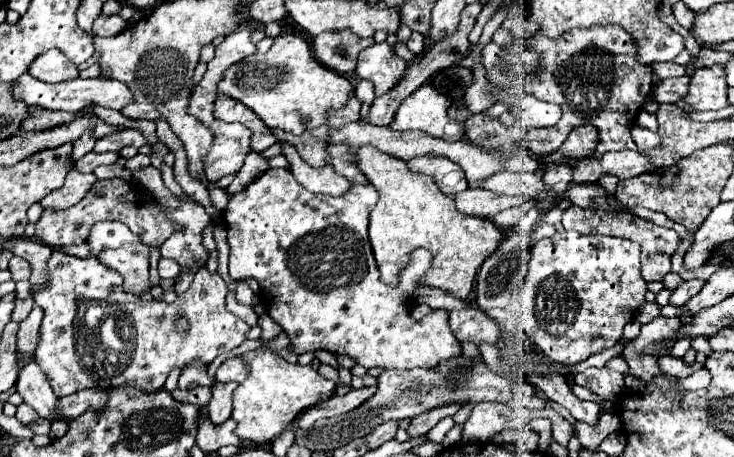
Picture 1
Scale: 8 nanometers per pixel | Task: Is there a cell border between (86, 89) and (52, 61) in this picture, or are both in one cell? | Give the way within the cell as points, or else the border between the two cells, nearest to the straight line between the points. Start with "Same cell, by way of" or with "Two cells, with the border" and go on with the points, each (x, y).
Two cells, with the border (28, 73), (31, 74), (33, 78), (36, 78), (41, 82), (51, 83), (52, 85), (58, 85), (58, 83), (71, 81), (79, 77)

